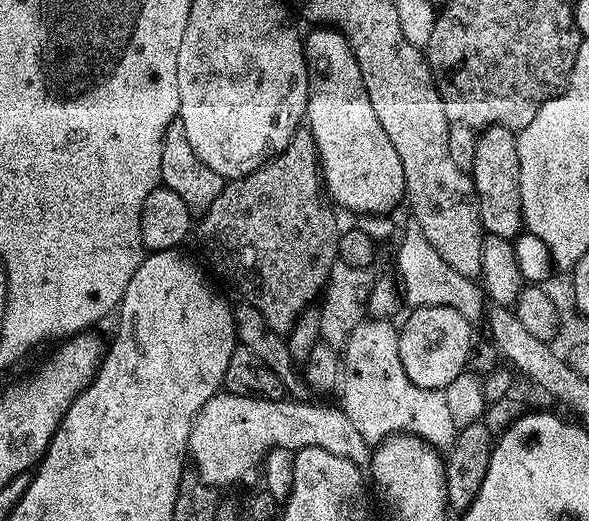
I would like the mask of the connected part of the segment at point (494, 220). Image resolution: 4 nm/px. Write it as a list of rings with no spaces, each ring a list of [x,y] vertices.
[[[491,125],[477,134],[472,176],[478,193],[476,208],[480,211],[483,230],[492,236],[517,238],[523,232],[524,222],[520,199],[520,155],[514,131],[503,125]]]

